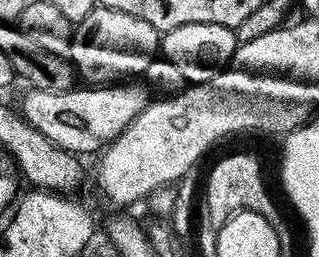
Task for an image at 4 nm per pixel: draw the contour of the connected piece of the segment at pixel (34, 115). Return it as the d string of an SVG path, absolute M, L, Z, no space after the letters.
M112 82L106 86L76 86L67 92L46 92L40 88L28 91L23 100L21 115L36 130L67 152L98 153L108 142L118 138L145 110L149 103L148 89L139 82Z

